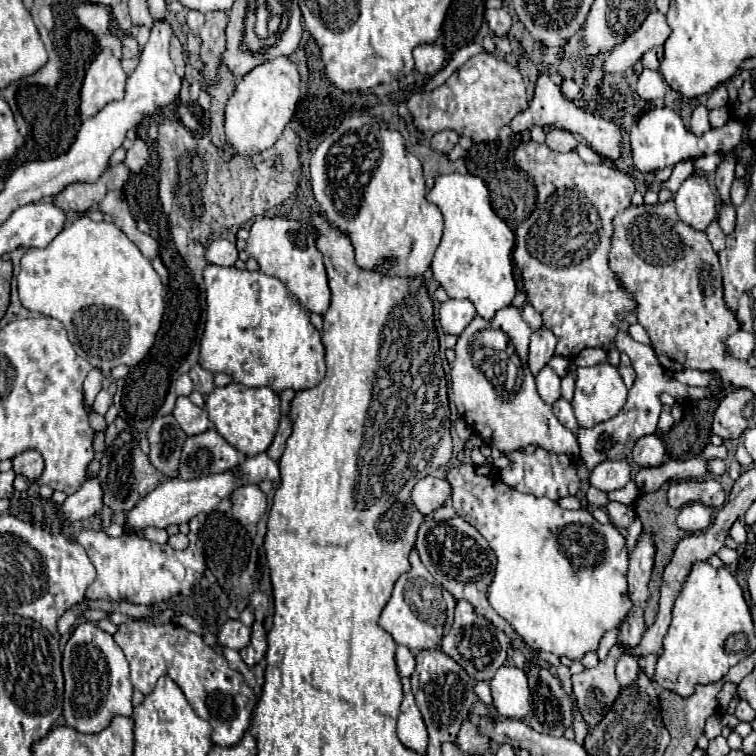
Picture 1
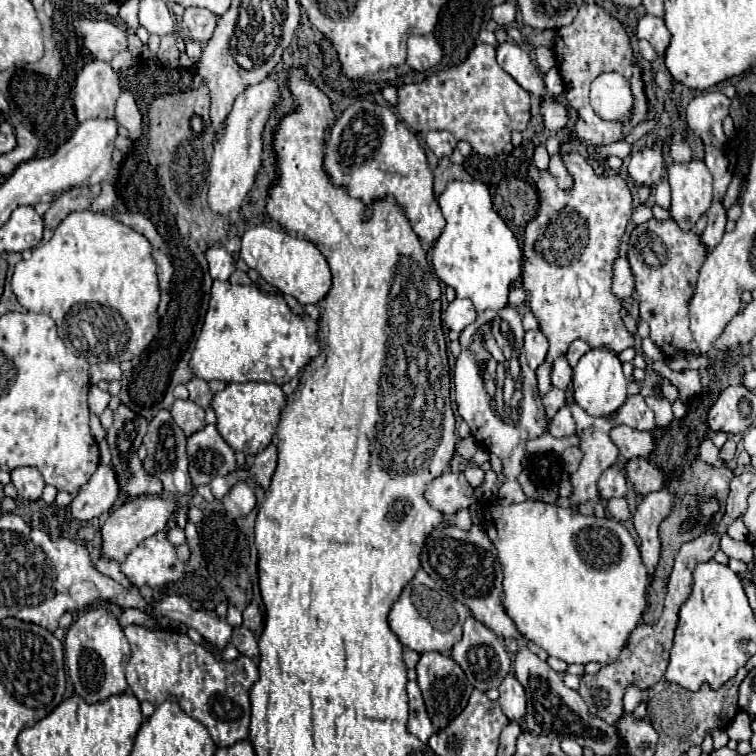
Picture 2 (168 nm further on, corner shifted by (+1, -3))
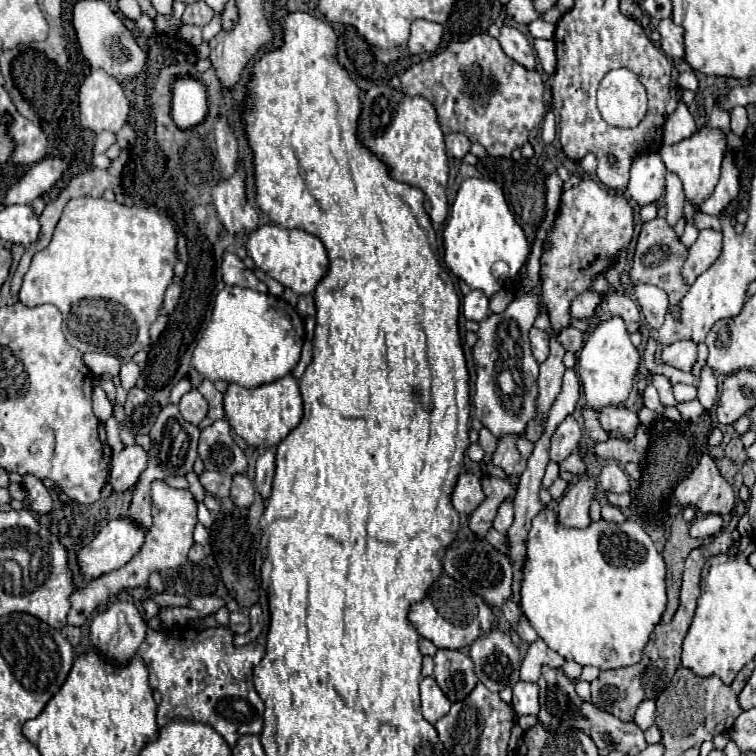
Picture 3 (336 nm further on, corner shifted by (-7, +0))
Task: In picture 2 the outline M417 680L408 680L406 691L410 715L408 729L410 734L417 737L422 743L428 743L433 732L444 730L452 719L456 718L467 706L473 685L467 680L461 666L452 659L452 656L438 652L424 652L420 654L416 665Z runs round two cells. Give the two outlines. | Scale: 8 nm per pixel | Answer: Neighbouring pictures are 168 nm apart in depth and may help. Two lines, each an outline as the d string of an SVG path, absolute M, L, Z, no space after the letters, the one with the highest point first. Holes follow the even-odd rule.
M424 652L420 654L416 665L417 684L422 691L426 710L434 726L434 732L444 730L452 719L456 718L467 706L473 685L467 680L461 666L452 659L452 656L438 652Z
M408 680L406 685L408 693L408 705L410 715L408 717L408 729L410 734L417 737L422 743L428 743L434 732L434 726L426 710L426 705L422 697L422 691L416 681Z

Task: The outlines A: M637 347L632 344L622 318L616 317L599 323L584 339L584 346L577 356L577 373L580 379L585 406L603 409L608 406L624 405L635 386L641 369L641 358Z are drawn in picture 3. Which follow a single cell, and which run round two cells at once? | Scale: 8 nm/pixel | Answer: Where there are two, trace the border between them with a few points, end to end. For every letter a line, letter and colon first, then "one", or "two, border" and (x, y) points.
A: one

